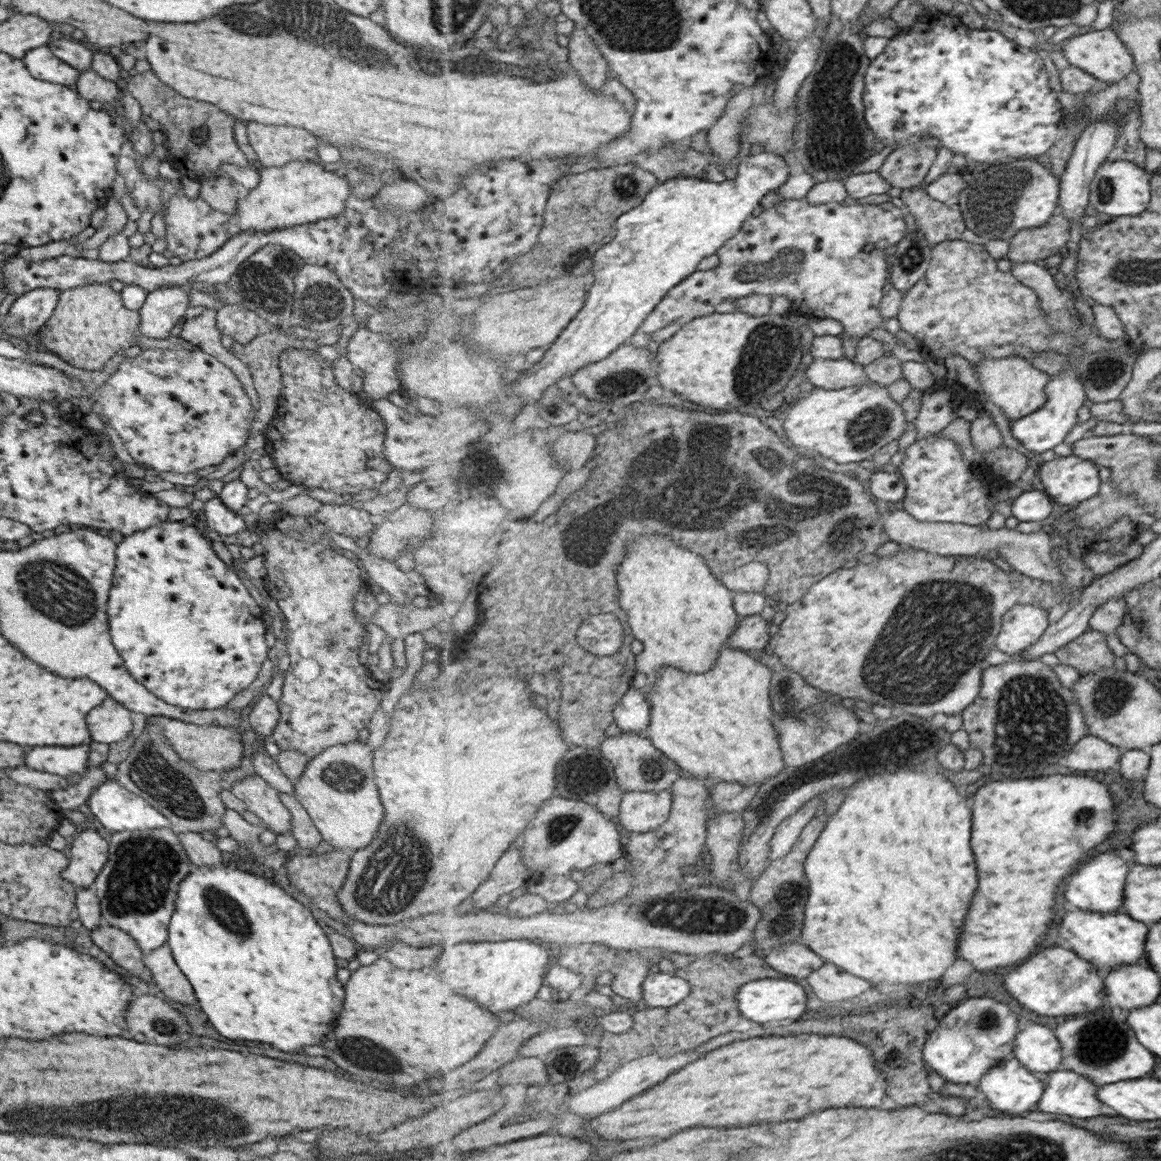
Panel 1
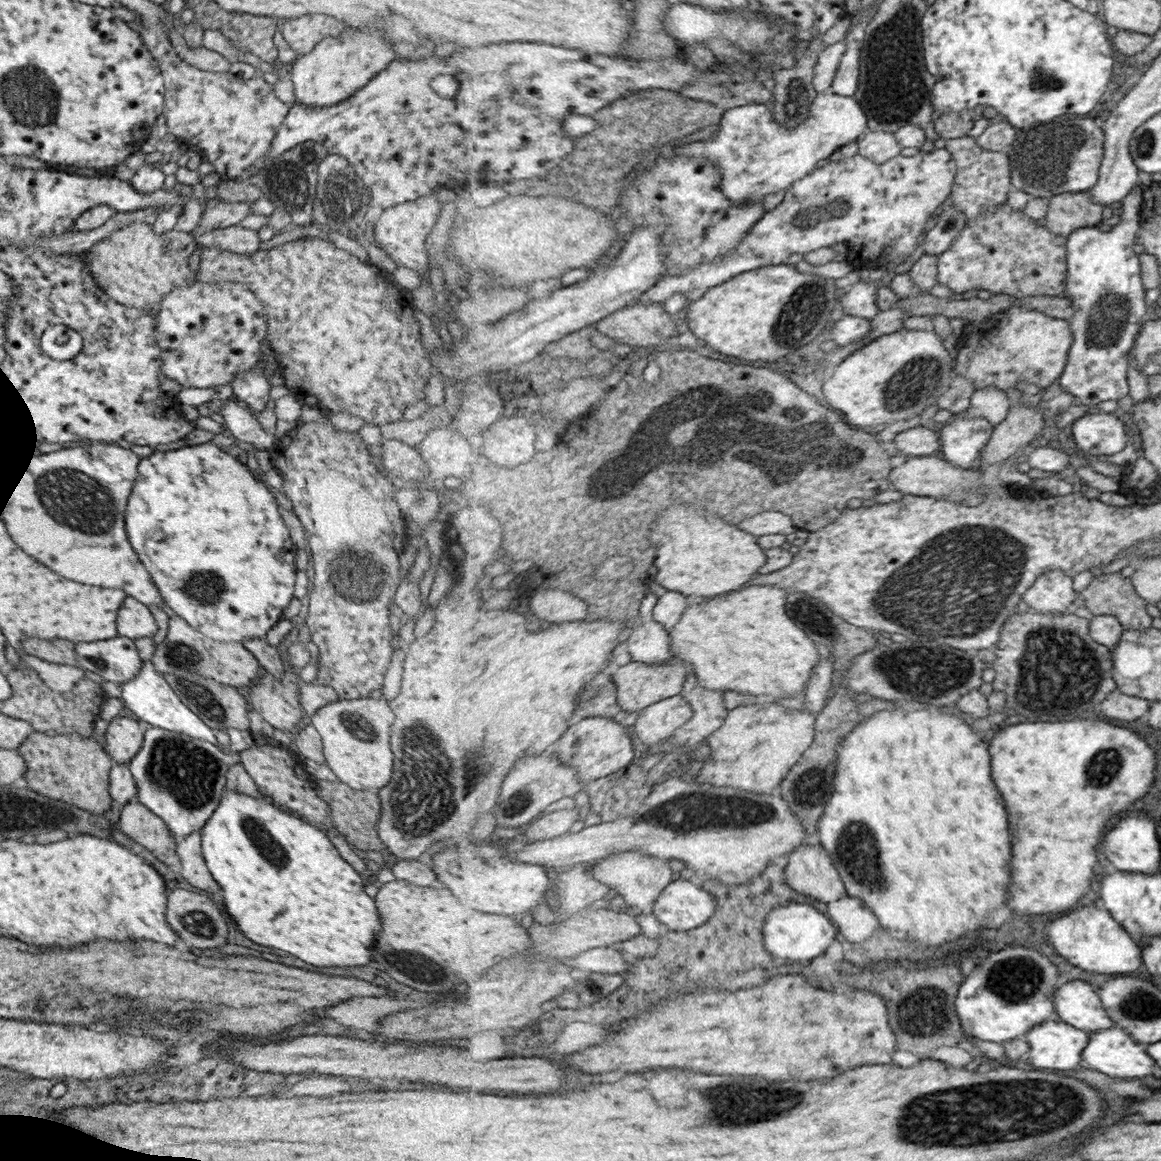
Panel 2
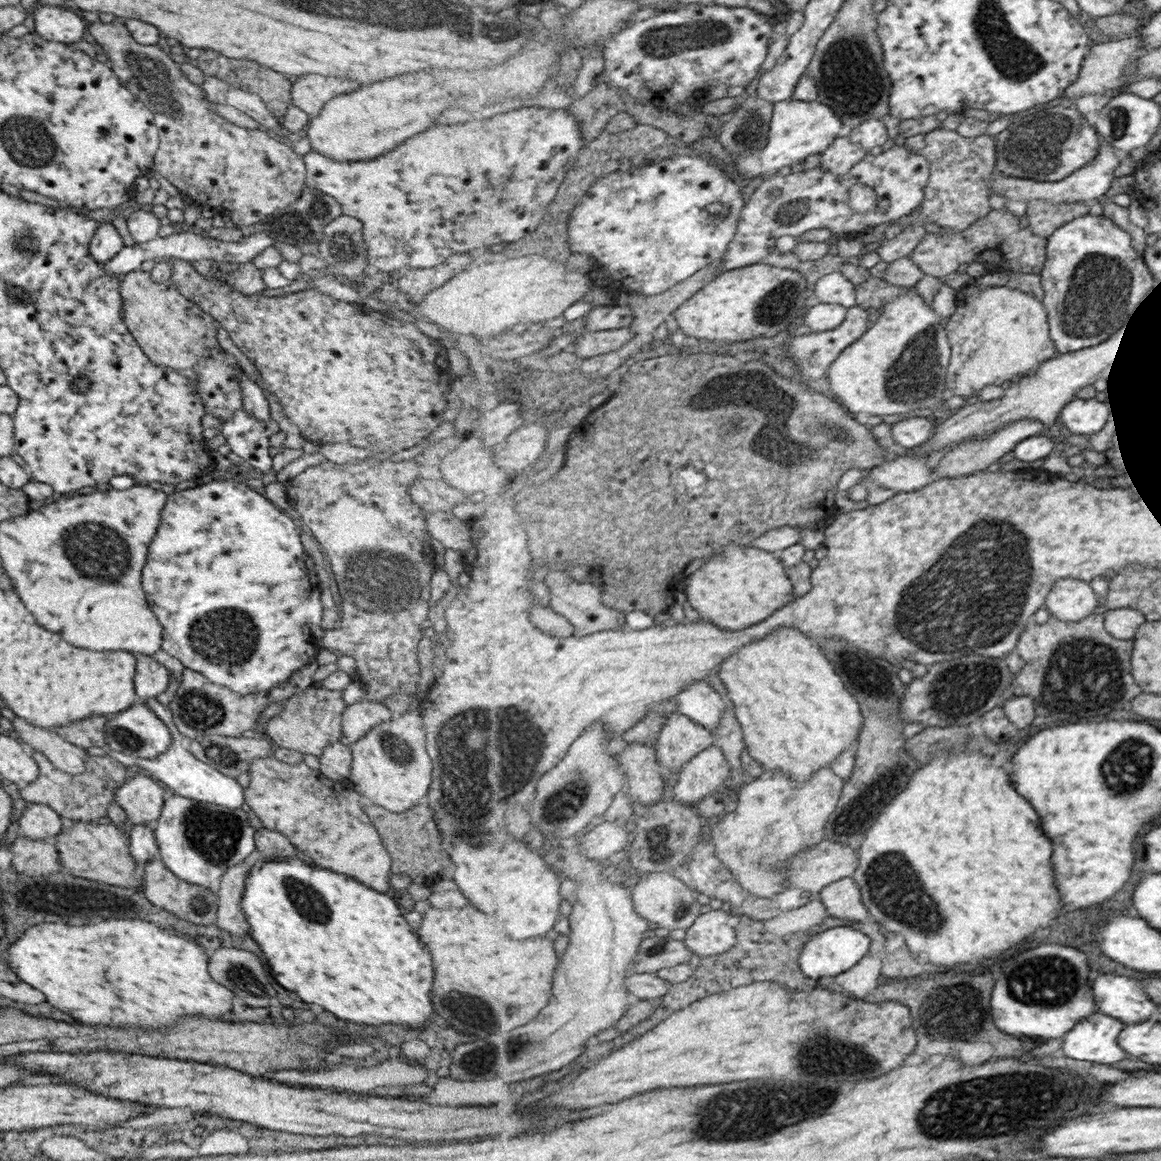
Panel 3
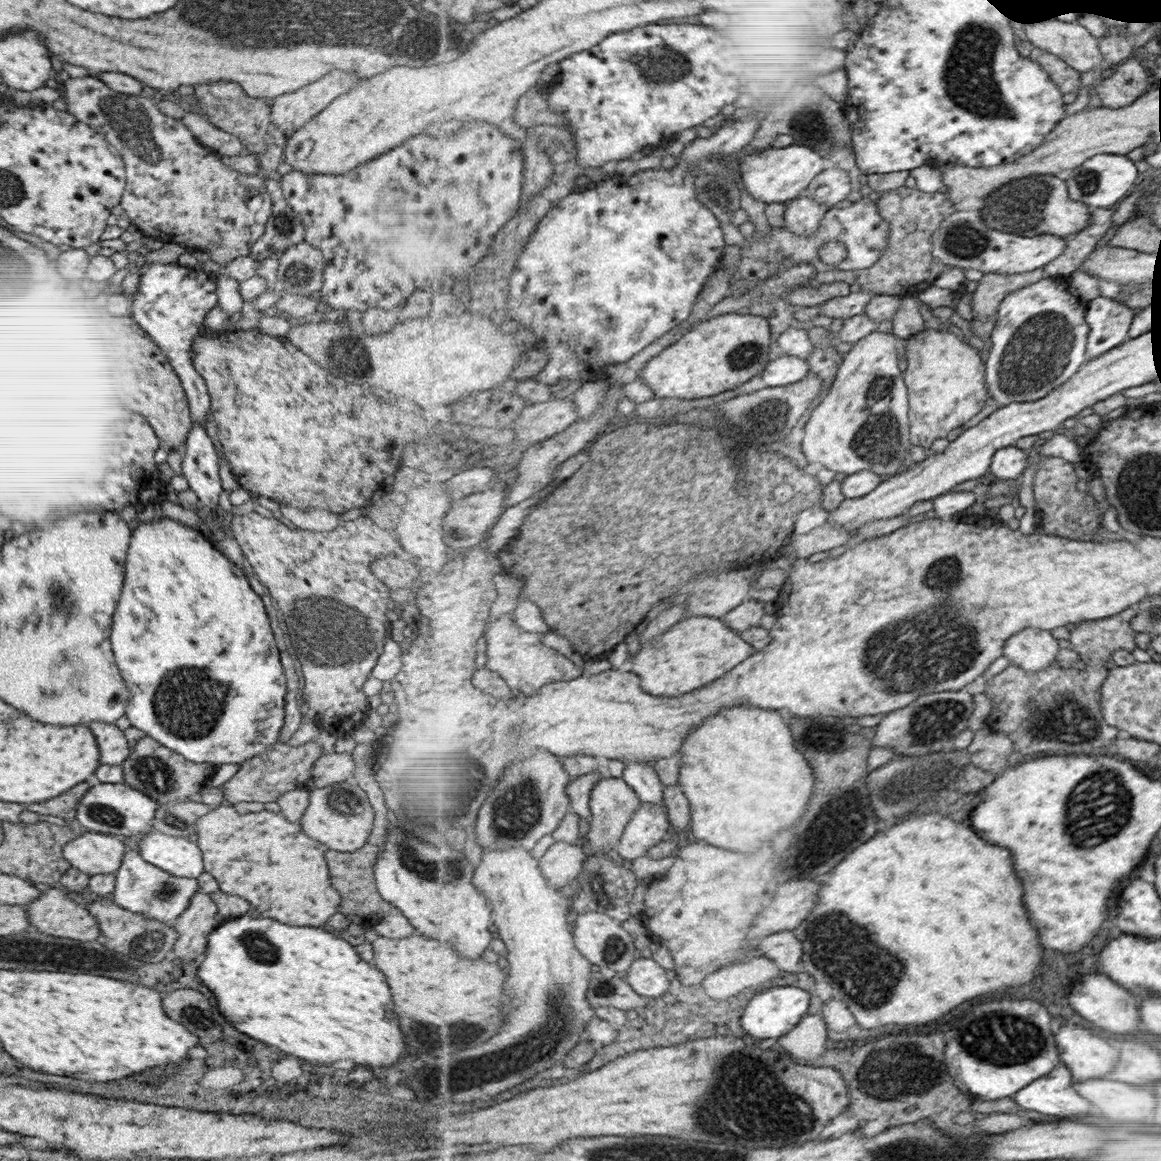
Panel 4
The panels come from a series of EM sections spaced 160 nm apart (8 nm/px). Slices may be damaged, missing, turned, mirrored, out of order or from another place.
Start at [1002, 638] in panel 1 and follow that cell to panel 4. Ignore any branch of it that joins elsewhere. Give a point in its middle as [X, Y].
[1036, 648]

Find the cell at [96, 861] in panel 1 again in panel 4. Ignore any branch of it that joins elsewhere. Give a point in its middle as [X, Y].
[98, 854]

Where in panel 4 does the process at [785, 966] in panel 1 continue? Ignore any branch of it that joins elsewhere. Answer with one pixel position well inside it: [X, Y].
[783, 948]

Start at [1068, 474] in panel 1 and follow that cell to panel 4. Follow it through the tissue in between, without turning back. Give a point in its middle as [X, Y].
[1009, 463]

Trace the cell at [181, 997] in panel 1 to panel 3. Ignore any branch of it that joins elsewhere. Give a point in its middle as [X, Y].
[229, 916]

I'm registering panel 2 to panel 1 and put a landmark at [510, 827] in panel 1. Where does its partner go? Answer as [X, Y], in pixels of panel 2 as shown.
[521, 762]

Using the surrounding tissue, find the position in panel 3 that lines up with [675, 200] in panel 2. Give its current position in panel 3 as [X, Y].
[652, 220]

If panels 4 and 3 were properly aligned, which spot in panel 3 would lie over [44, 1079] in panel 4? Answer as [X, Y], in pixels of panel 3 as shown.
[110, 1041]

